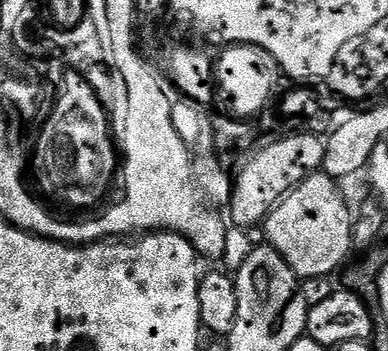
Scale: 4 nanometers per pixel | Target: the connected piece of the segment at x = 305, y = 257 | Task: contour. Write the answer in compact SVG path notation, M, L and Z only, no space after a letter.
M308 176L287 192L263 221L262 229L268 235L267 243L291 266L297 278L331 277L332 271L349 259L348 252L353 251L354 212L350 204L348 208L340 188L341 185L330 176Z

